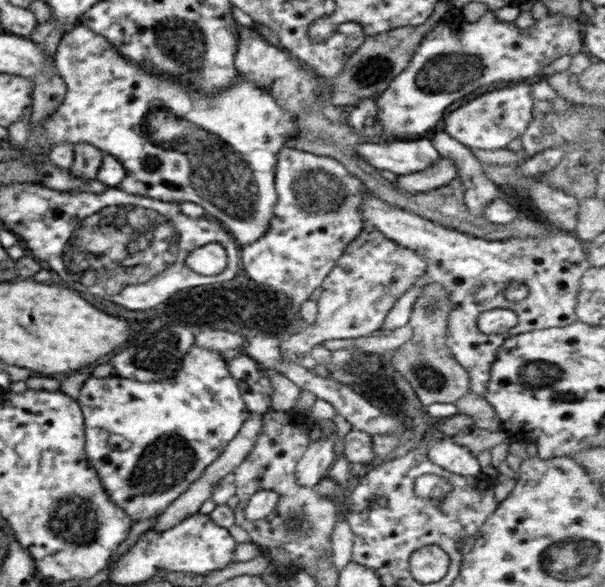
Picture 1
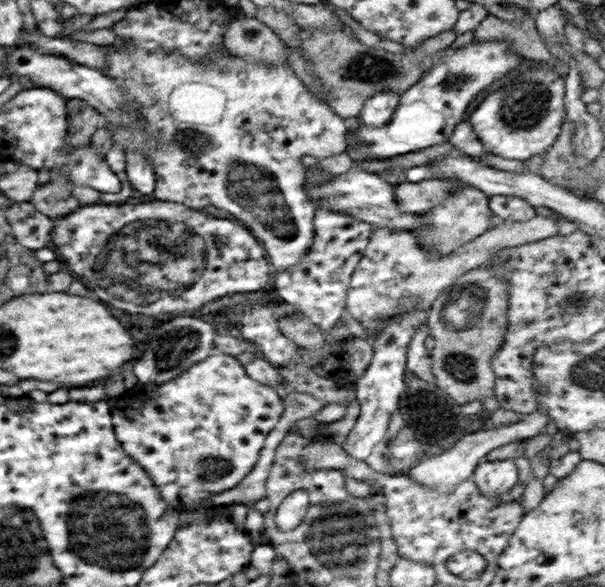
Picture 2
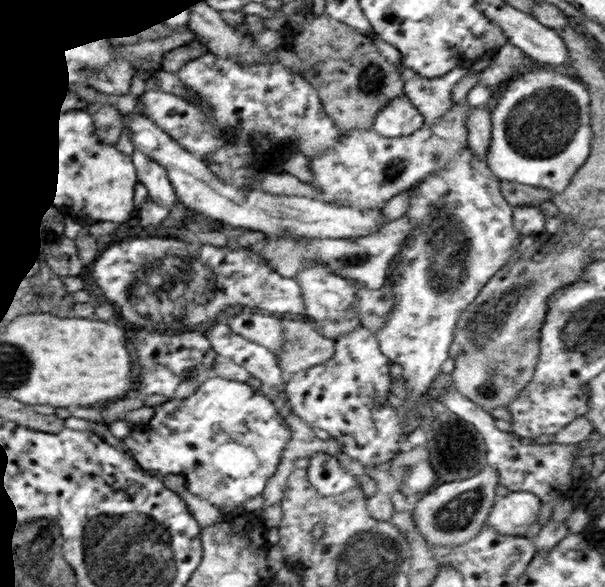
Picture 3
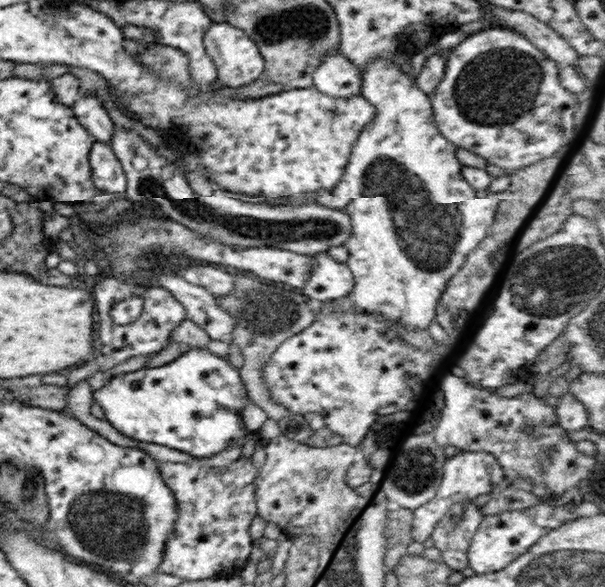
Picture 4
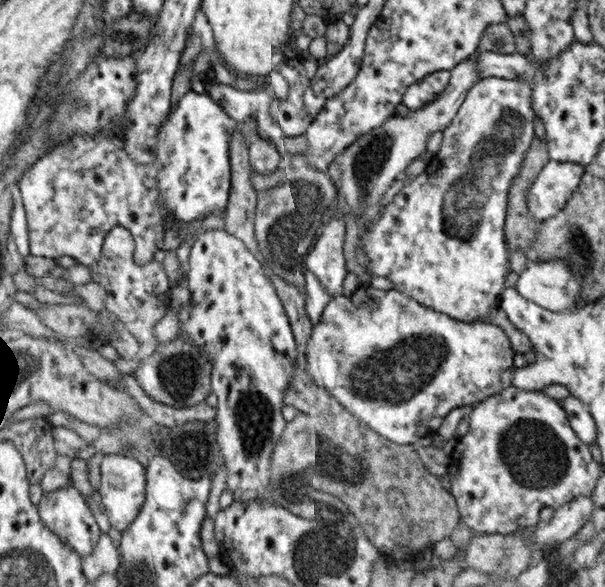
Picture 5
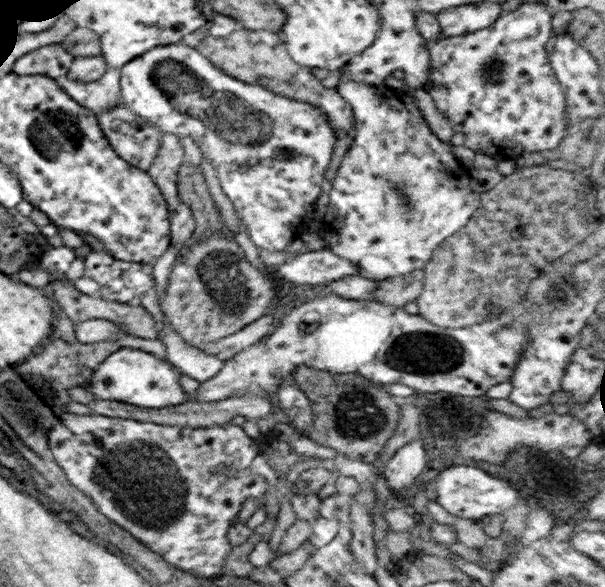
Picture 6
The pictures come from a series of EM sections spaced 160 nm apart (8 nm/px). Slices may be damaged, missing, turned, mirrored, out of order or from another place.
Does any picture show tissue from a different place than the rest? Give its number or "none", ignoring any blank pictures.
none

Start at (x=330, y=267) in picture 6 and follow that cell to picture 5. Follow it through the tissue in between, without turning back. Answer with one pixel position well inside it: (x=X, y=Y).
(x=327, y=261)

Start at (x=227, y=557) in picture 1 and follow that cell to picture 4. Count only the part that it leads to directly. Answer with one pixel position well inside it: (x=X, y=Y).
(x=212, y=539)

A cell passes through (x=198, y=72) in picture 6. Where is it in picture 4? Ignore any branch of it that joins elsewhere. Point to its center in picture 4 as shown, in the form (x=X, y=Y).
(x=288, y=145)

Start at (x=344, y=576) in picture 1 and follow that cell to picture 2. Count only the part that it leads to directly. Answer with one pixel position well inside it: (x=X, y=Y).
(x=410, y=578)

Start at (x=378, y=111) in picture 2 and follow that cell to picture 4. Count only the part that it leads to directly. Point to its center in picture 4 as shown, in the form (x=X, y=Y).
(x=337, y=78)

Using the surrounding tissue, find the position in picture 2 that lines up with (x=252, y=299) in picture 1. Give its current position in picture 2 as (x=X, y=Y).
(x=281, y=309)

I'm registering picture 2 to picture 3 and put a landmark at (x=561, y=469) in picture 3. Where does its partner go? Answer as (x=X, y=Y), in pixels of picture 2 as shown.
(x=539, y=446)

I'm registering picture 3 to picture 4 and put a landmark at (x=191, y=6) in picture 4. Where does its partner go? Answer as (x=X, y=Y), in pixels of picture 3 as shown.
(x=245, y=37)

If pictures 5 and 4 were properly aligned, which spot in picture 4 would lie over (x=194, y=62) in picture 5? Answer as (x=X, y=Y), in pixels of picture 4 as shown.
(x=68, y=389)

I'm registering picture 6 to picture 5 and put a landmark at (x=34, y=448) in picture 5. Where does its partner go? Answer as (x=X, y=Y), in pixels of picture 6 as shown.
(x=423, y=574)

